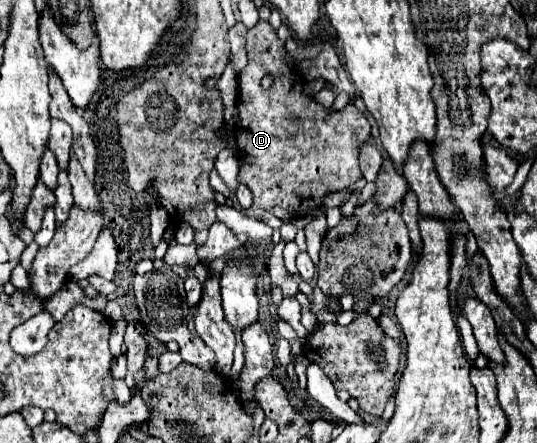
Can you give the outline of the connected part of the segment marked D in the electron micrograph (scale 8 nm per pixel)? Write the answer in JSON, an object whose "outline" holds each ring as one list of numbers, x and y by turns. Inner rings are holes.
{"outline":[[259,21,253,29,247,31,249,63,237,75,239,119,235,125,235,135,237,135,237,149,243,153,239,181,243,181,253,193,251,209,241,211,243,215,249,215,249,217,257,217,265,211,271,211,273,207,283,207,293,213,313,211,315,207,321,207,323,197,327,193,341,191,361,179,357,155,359,155,359,145,363,145,369,139,369,129,371,129,369,121,351,103,345,105,341,111,331,113,329,109,313,101,313,97,305,95,299,73,285,63,285,53,287,53,285,45,279,41,277,33,267,21],[265,75,273,75,275,85,271,89,261,87,261,79]]}

